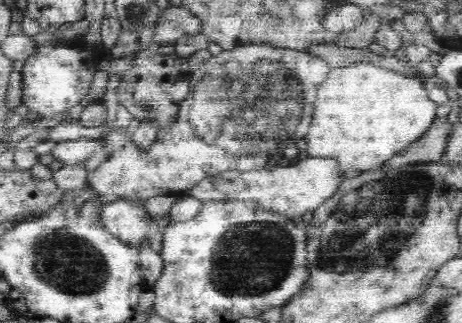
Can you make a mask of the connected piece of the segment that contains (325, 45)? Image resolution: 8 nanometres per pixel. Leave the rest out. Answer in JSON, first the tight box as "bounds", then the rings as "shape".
{"bounds":[304,39,416,75],"shape":[[[327,39],[320,44],[307,46],[304,50],[309,55],[320,57],[328,64],[329,68],[338,68],[348,66],[353,62],[371,62],[376,66],[400,70],[406,74],[416,75],[414,71],[402,66],[404,63],[399,62],[394,56],[385,57],[377,55],[367,48],[350,48],[343,47]]]}

